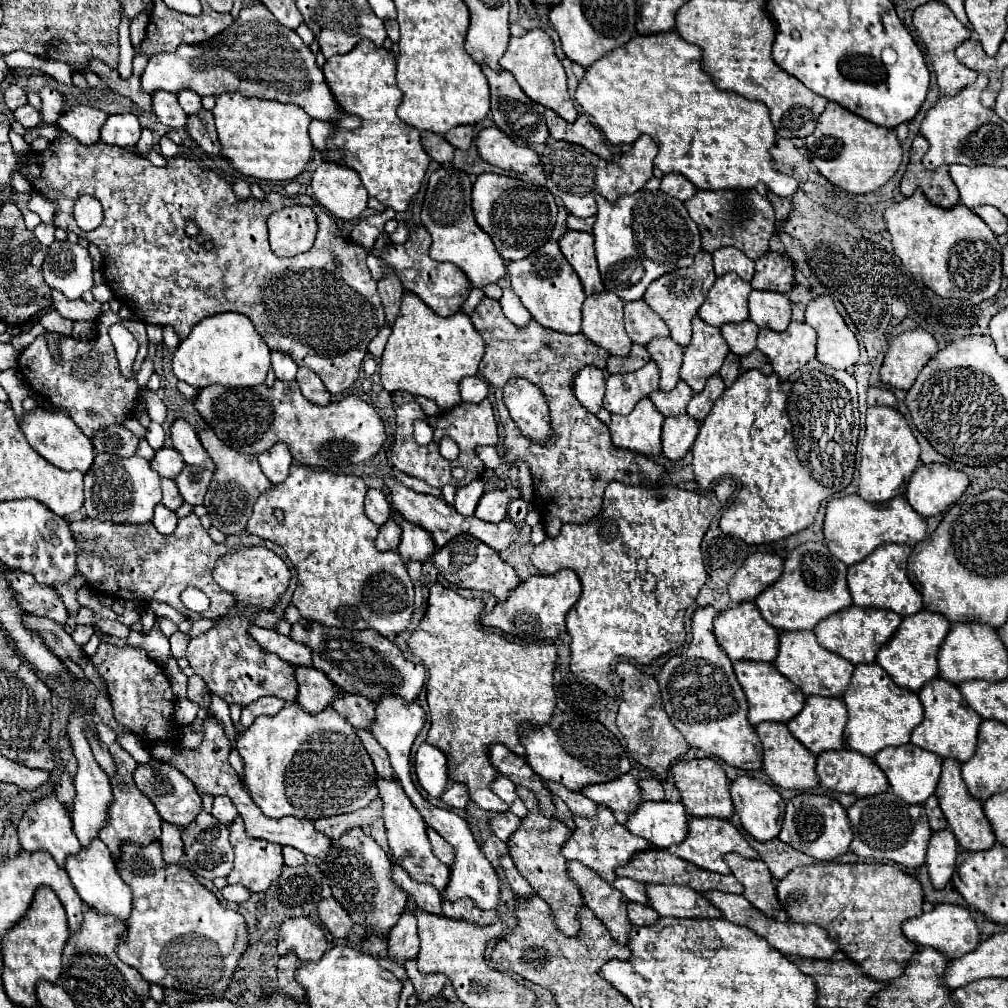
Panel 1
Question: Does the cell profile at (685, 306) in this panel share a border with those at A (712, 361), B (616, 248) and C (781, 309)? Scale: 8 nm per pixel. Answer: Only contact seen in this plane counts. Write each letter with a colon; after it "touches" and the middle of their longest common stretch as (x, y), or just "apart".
A: touches (692, 331)
B: touches (671, 271)
C: apart

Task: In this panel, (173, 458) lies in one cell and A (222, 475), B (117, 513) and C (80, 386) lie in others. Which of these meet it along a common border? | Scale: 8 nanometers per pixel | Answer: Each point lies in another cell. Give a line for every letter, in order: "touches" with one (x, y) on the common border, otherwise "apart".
A: apart
B: touches (154, 470)
C: apart

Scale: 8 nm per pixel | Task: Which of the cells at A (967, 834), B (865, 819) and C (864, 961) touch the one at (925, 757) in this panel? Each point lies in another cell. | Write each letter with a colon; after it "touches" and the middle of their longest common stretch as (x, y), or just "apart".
A: touches (939, 777)
B: touches (903, 799)
C: apart

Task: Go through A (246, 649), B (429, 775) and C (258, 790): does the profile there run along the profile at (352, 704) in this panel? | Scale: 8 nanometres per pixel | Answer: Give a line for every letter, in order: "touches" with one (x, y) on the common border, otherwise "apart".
A: apart
B: apart
C: touches (344, 717)

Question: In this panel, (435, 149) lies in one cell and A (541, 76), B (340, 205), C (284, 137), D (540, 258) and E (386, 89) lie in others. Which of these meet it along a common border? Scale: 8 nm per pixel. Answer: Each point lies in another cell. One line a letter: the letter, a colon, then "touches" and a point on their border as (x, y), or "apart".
A: apart
B: apart
C: apart
D: apart
E: touches (423, 147)

